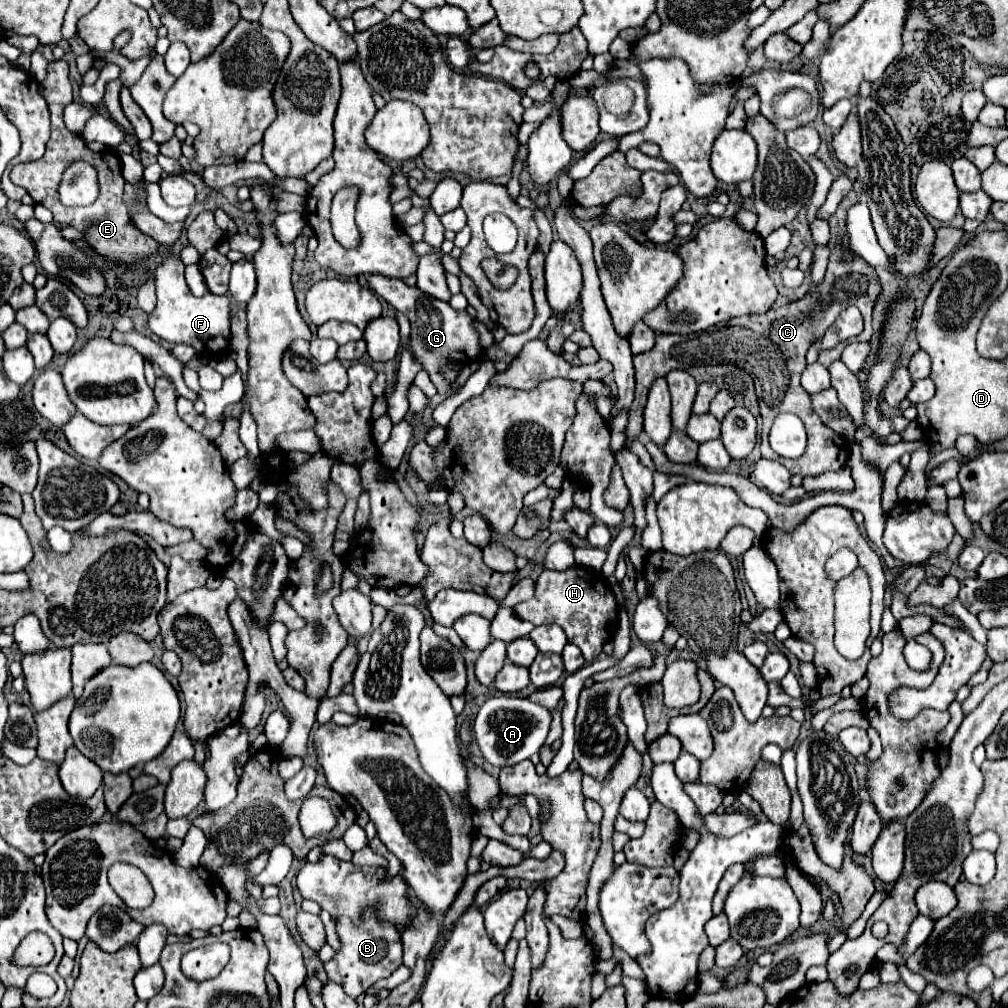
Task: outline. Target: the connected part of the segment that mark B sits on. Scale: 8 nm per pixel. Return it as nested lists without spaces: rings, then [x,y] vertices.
[[[363,909],[361,923],[353,925],[349,917],[341,917],[337,921],[337,933],[343,943],[341,951],[333,957],[333,961],[325,963],[325,971],[331,981],[339,983],[345,993],[351,997],[363,995],[377,979],[389,977],[403,961],[401,961],[401,931],[387,921],[377,919],[377,909]]]

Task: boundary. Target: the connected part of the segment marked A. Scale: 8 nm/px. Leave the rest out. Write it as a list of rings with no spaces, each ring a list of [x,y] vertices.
[[[501,695],[501,697],[491,697],[483,703],[473,725],[473,737],[483,751],[483,757],[491,765],[505,767],[505,765],[515,765],[519,761],[525,761],[533,753],[537,753],[547,739],[549,727],[551,727],[549,709],[529,701],[523,695],[515,695],[515,697]]]

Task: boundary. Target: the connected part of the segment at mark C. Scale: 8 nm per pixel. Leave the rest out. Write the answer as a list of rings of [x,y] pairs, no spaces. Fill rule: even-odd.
[[[845,197],[837,211],[827,219],[831,227],[831,239],[829,239],[829,265],[825,271],[823,281],[817,285],[815,291],[807,293],[799,301],[791,301],[781,307],[773,307],[763,315],[749,315],[749,317],[737,317],[725,323],[717,323],[701,333],[691,335],[659,335],[657,345],[649,353],[641,353],[633,357],[635,369],[637,369],[637,389],[635,389],[635,401],[629,411],[629,425],[627,425],[627,437],[637,437],[643,431],[643,409],[647,403],[647,393],[655,379],[667,375],[671,369],[689,369],[695,365],[719,365],[719,363],[737,363],[737,367],[745,369],[753,381],[757,391],[757,401],[763,417],[763,435],[761,435],[761,455],[765,459],[773,459],[773,451],[767,443],[767,433],[771,429],[773,419],[783,413],[791,411],[795,413],[807,427],[809,433],[809,445],[801,459],[783,459],[781,463],[793,473],[793,475],[821,475],[827,471],[839,471],[845,467],[851,451],[851,443],[833,433],[829,427],[821,425],[821,419],[809,409],[809,393],[801,387],[799,379],[807,365],[805,355],[807,349],[825,333],[825,329],[831,327],[831,323],[837,319],[841,309],[855,305],[863,313],[865,319],[865,331],[859,335],[841,342],[835,349],[825,351],[819,355],[819,363],[829,367],[833,361],[841,357],[841,351],[849,343],[869,343],[872,338],[872,313],[875,301],[879,293],[883,291],[879,277],[875,275],[875,269],[865,263],[861,255],[857,255],[849,245],[849,233],[847,233],[847,209],[853,205],[849,197]],[[845,255],[851,255],[851,261],[845,261]]]

